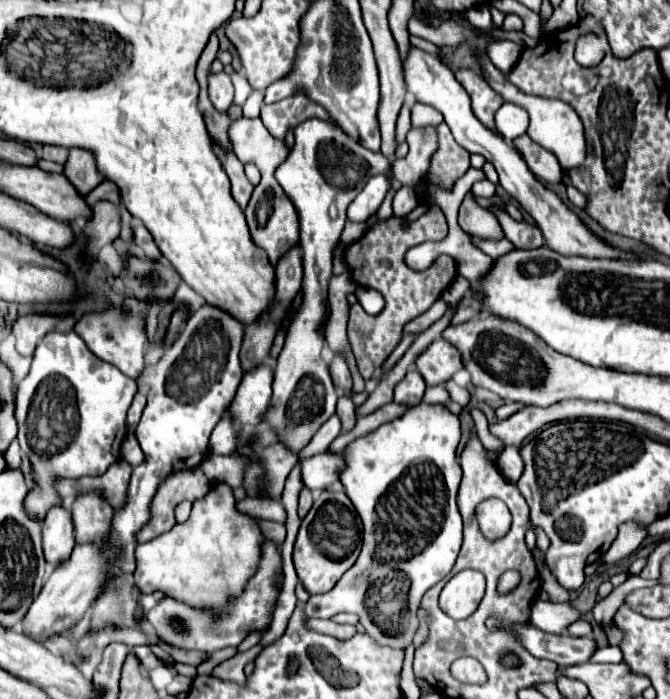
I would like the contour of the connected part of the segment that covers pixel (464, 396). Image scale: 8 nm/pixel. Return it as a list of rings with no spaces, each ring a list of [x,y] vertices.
[[[452,379],[447,382],[446,387],[447,391],[450,393],[451,400],[462,405],[464,408],[468,406],[471,397],[465,388],[456,385]]]

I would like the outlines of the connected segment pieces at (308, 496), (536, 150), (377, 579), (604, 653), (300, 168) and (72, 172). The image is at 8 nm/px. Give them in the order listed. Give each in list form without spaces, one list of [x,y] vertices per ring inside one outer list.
[[[304,487],[302,491],[300,491],[300,503],[298,503],[298,517],[300,519],[304,519],[306,517],[306,513],[310,511],[310,507],[312,507],[312,493]]]
[[[522,135],[514,139],[514,147],[522,153],[528,169],[546,183],[562,183],[562,169],[556,161],[556,157],[542,149],[538,143],[534,143],[528,135]]]
[[[420,403],[402,417],[380,425],[370,435],[360,437],[346,447],[346,469],[342,471],[340,481],[362,519],[362,551],[356,565],[352,565],[336,583],[336,589],[330,589],[324,595],[310,595],[304,605],[306,617],[326,619],[348,611],[360,617],[366,633],[378,645],[406,649],[412,643],[422,595],[450,573],[462,545],[462,517],[456,505],[456,493],[462,479],[462,469],[456,463],[460,437],[460,419],[454,417],[446,405]]]
[[[604,647],[600,651],[594,653],[594,657],[590,659],[592,663],[620,663],[622,661],[622,653],[618,647]]]
[[[316,117],[312,121],[300,123],[294,129],[294,135],[296,135],[294,153],[290,151],[288,159],[276,169],[276,179],[282,185],[282,189],[288,193],[288,197],[292,199],[300,215],[300,245],[302,245],[302,257],[304,257],[304,279],[302,279],[304,297],[286,333],[284,349],[278,355],[278,363],[274,369],[274,383],[272,383],[272,389],[274,389],[272,409],[268,409],[268,421],[264,423],[268,423],[276,431],[278,441],[284,443],[290,451],[300,451],[302,447],[310,443],[314,433],[334,415],[336,401],[338,401],[338,393],[336,393],[336,387],[332,385],[328,365],[320,357],[322,347],[324,347],[324,339],[320,335],[320,323],[324,321],[324,313],[326,313],[324,303],[328,297],[328,281],[332,277],[332,251],[340,241],[340,233],[346,223],[348,205],[356,199],[360,189],[364,189],[370,177],[374,177],[376,173],[392,173],[392,161],[388,161],[388,157],[384,157],[382,153],[368,151],[366,147],[362,147],[356,139],[348,137],[336,125],[328,125],[328,121],[316,121]]]
[[[70,149],[66,177],[82,195],[90,193],[96,185],[104,181],[104,177],[96,173],[96,157],[92,157],[92,153],[88,153],[86,149]]]

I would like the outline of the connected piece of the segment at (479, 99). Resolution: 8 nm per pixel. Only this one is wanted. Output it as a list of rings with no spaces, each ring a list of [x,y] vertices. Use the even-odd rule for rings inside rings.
[[[458,69],[456,71],[456,79],[468,91],[468,95],[472,99],[472,111],[474,115],[484,125],[488,125],[488,129],[492,129],[494,133],[498,133],[496,125],[494,125],[494,113],[504,103],[504,99],[484,81],[482,75],[476,75],[474,71]]]

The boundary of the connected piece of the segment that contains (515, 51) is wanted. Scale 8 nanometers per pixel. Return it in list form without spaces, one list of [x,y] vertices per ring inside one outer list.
[[[492,39],[492,41],[488,41],[488,57],[504,73],[508,73],[514,67],[514,63],[518,61],[520,49],[522,47],[518,43],[508,41],[508,39]]]

